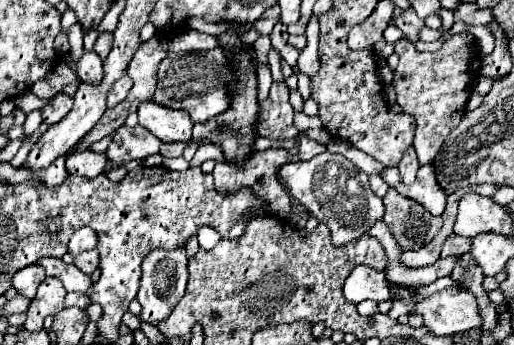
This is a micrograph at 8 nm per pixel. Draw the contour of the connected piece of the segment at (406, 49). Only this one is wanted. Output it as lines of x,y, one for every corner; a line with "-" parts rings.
469,32
453,34
435,52
419,52
413,42
395,42
395,54
399,56
399,66
393,76
393,88
397,92
397,104
405,114
415,118
415,140
413,148
419,156
419,164
429,164
439,152
441,144
449,132
461,122
467,112
467,100
477,84
481,70
481,52
475,36

